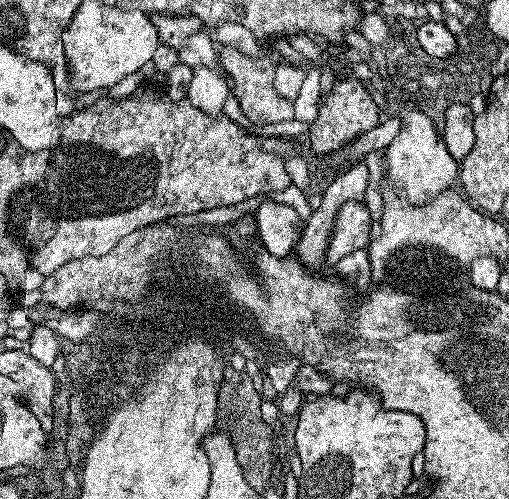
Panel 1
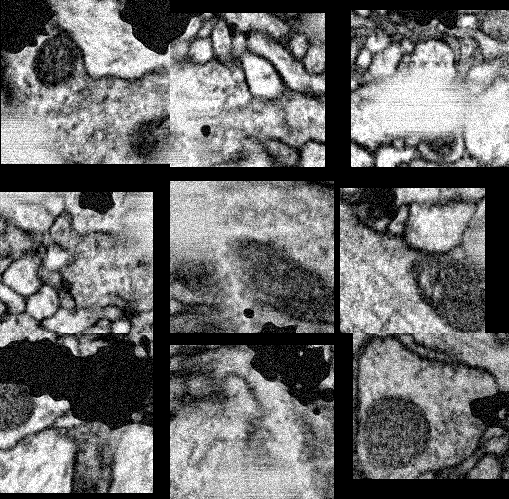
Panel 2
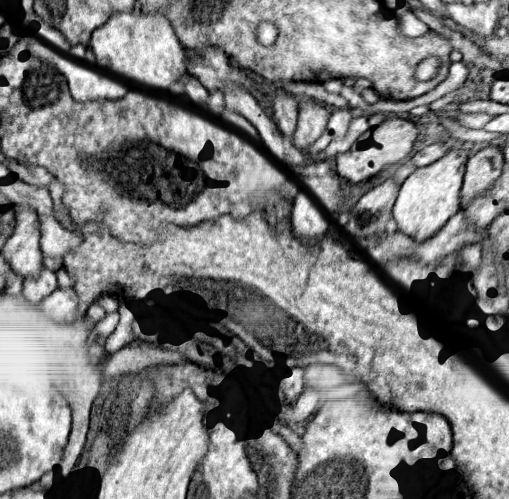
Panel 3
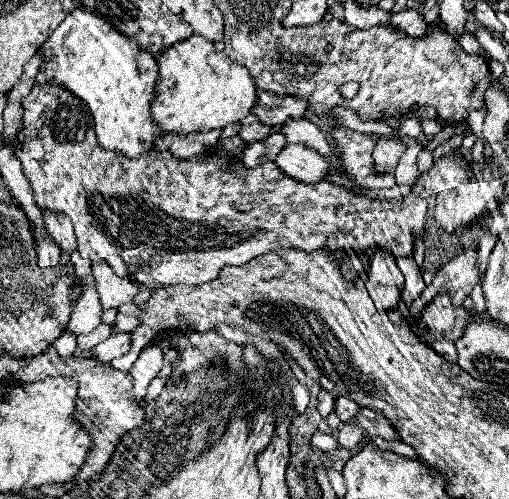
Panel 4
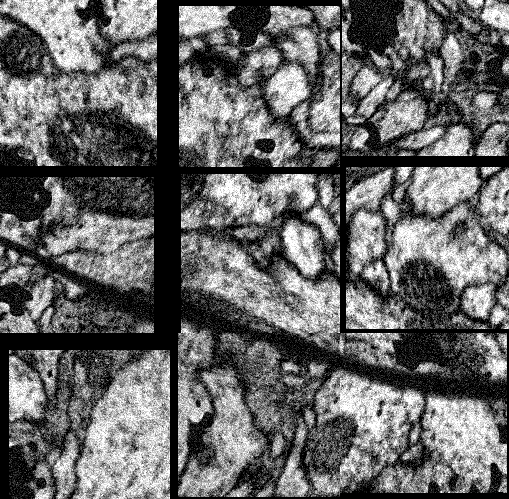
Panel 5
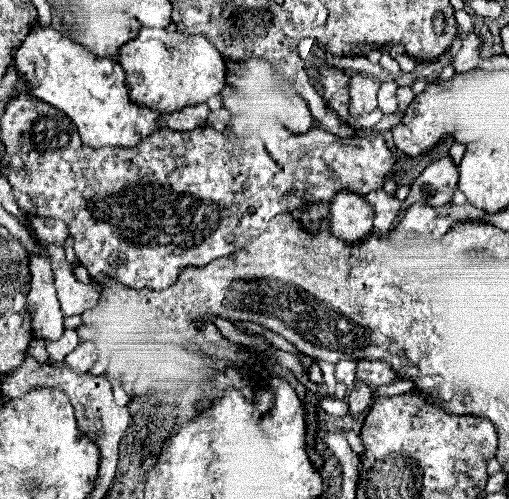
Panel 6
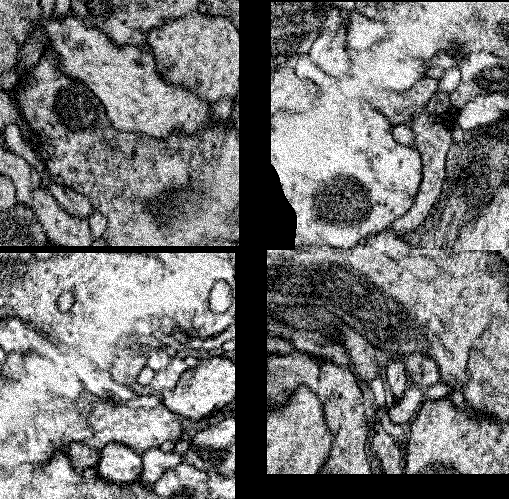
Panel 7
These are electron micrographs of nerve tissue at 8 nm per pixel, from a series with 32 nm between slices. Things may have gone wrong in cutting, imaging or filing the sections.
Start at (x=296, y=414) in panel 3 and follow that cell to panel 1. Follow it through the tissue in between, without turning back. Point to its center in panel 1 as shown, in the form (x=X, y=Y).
(x=291, y=401)

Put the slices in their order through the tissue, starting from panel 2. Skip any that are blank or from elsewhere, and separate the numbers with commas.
2, 7, 3, 6, 4, 5, 1

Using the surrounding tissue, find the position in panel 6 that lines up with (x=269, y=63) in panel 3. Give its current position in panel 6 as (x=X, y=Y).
(x=322, y=41)

